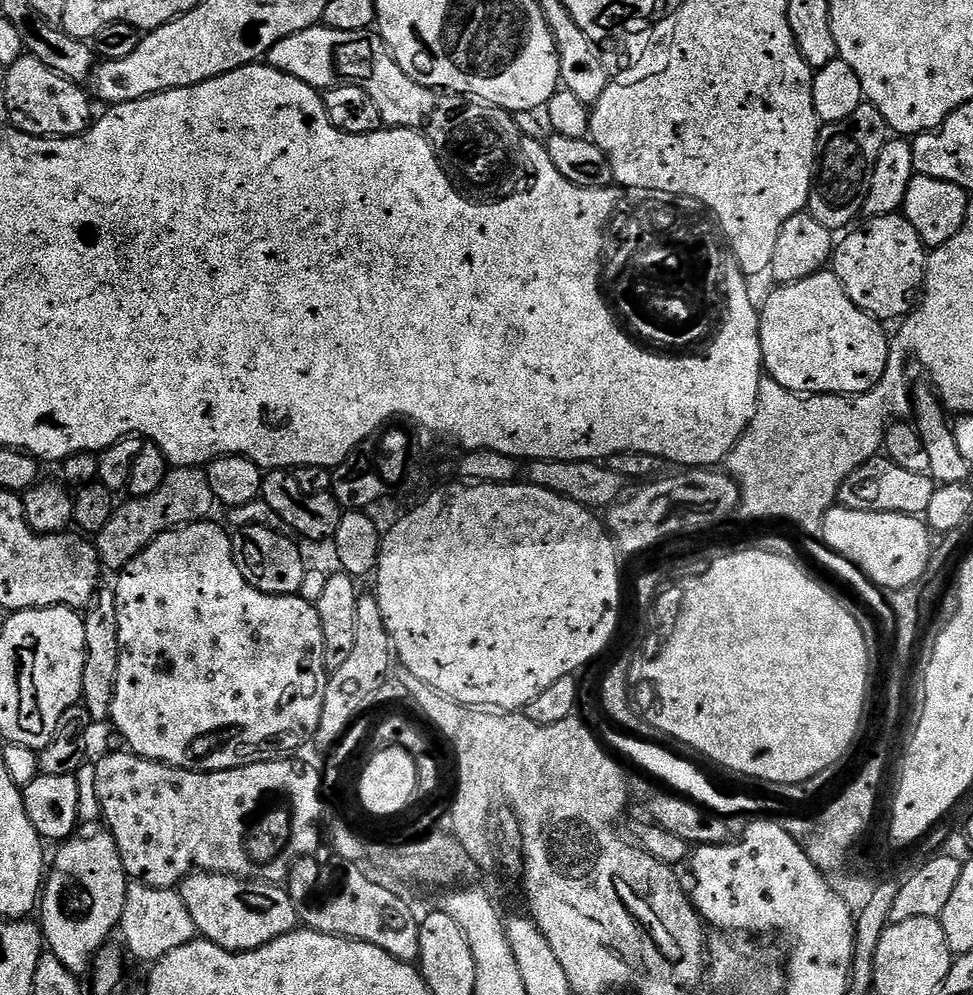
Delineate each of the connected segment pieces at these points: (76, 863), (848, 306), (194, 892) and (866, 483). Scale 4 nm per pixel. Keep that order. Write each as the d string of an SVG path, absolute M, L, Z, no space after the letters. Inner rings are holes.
M101 830L80 835L69 836L57 847L60 849L53 860L51 857L50 867L42 884L42 895L38 901L38 924L42 929L42 940L47 951L56 956L58 962L62 962L62 966L66 966L66 970L70 970L77 978L83 977L83 972L85 975L91 969L93 956L109 941L108 935L119 929L130 883L111 832Z
M821 270L793 284L781 284L773 287L773 289L773 292L765 298L764 304L762 300L758 308L760 314L760 359L763 371L767 373L771 380L778 382L778 386L782 386L787 392L807 394L809 396L857 396L863 392L868 392L874 386L878 386L882 374L886 374L886 366L888 365L889 333L884 333L885 325L876 317L869 314L869 312L863 312L861 308L854 306L854 302L850 302L842 282L838 282L835 272Z
M195 871L180 881L178 891L197 933L228 952L252 952L298 927L296 903L283 887L275 884L242 880L221 872Z
M887 455L871 456L866 463L858 466L846 482L842 482L838 497L839 507L850 510L866 510L867 512L889 512L890 514L906 514L923 517L930 506L930 498L934 498L938 485L928 473L913 474L910 470L902 470L898 462L888 459Z

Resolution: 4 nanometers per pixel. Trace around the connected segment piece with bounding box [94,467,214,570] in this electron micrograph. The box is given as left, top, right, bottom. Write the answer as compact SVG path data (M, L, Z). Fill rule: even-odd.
M173 467L169 471L166 482L162 482L162 486L158 486L158 490L154 490L154 494L137 496L127 502L129 504L121 503L117 507L110 518L110 522L106 522L106 526L102 526L102 530L95 533L94 536L96 552L99 554L101 565L105 569L116 568L115 570L123 570L151 540L156 540L163 532L171 532L174 528L183 528L186 524L207 521L211 517L208 515L212 512L214 497L210 490L207 471L200 468Z

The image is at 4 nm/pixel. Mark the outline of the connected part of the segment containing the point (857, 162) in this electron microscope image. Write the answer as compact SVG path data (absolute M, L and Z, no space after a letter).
M867 102L860 104L850 118L821 127L818 167L814 173L812 192L808 195L807 211L815 220L822 222L822 226L833 230L847 229L853 223L851 220L863 213L878 154L882 154L882 146L889 138L888 123L880 111Z

